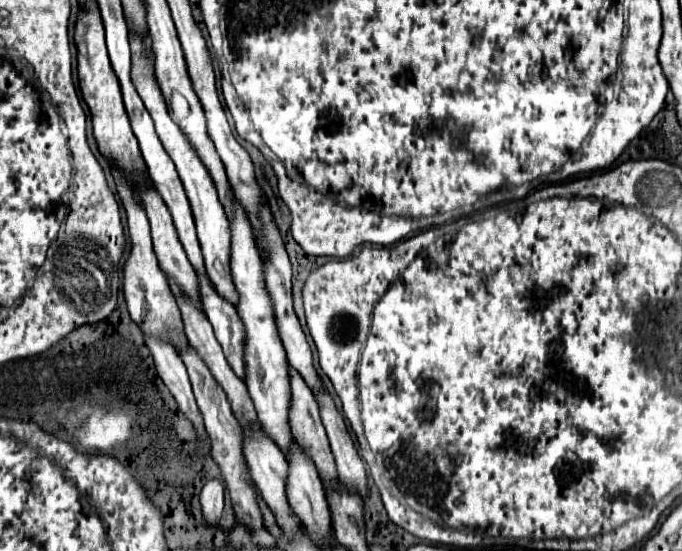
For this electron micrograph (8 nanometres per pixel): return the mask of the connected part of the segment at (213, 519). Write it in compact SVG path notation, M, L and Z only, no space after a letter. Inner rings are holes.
M208 481L200 493L202 517L206 525L218 525L224 509L224 483L222 481Z

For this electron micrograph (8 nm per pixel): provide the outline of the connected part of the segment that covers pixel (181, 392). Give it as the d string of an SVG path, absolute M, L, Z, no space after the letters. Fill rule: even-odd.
M144 335L144 339L146 339L146 345L152 351L158 375L162 377L162 381L166 383L166 387L174 395L180 411L194 425L198 441L206 441L208 435L206 435L204 423L202 423L202 413L198 411L198 405L194 403L194 393L192 393L190 379L188 379L188 373L186 373L186 367L182 363L182 359L178 359L178 355L172 349L172 345L166 343L164 339L148 337L148 335Z

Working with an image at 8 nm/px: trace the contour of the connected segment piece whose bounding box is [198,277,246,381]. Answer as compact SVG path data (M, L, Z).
M198 277L198 281L204 311L214 327L214 335L222 345L232 371L244 381L246 371L242 371L242 323L238 323L238 313L226 299L218 295L208 277Z

